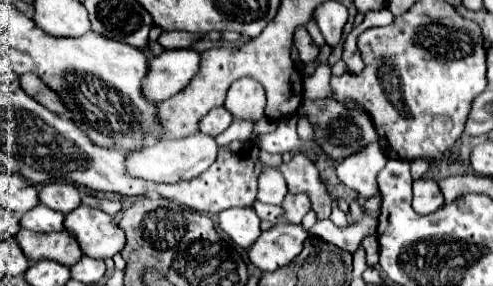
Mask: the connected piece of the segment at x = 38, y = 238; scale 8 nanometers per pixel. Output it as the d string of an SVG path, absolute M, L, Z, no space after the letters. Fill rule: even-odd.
M21 229L17 233L17 241L25 257L29 257L29 261L33 263L41 259L51 259L51 261L59 261L61 265L71 267L83 257L79 243L67 231L35 233L35 231Z

